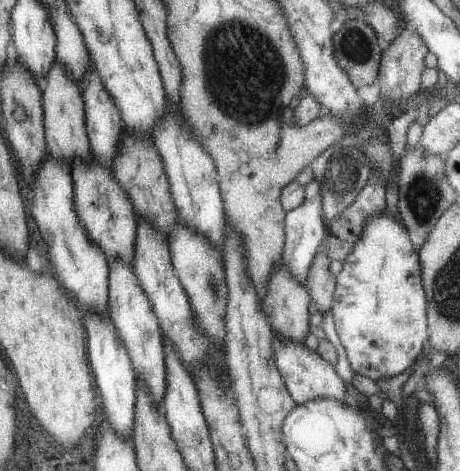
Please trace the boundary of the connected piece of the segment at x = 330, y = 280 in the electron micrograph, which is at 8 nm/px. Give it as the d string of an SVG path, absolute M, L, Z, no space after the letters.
M323 246L311 263L306 281L311 301L317 305L319 313L323 316L329 313L332 307L336 287L336 276L329 271L330 263L327 248Z

